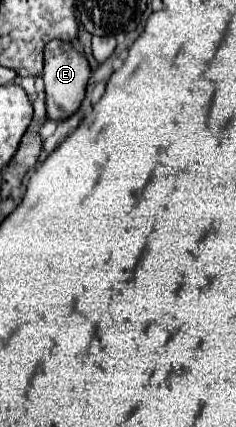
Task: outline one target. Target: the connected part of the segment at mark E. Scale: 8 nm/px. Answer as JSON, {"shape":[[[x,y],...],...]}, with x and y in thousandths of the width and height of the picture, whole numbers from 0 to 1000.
{"shape":[[[246,91],[212,96],[186,115],[186,166],[178,166],[178,185],[195,199],[195,255],[203,255],[203,274],[212,279],[271,279],[297,274],[331,260],[347,232],[356,232],[356,213],[364,213],[364,194],[381,180],[381,152],[373,138],[322,115],[314,101],[263,101]]]}

